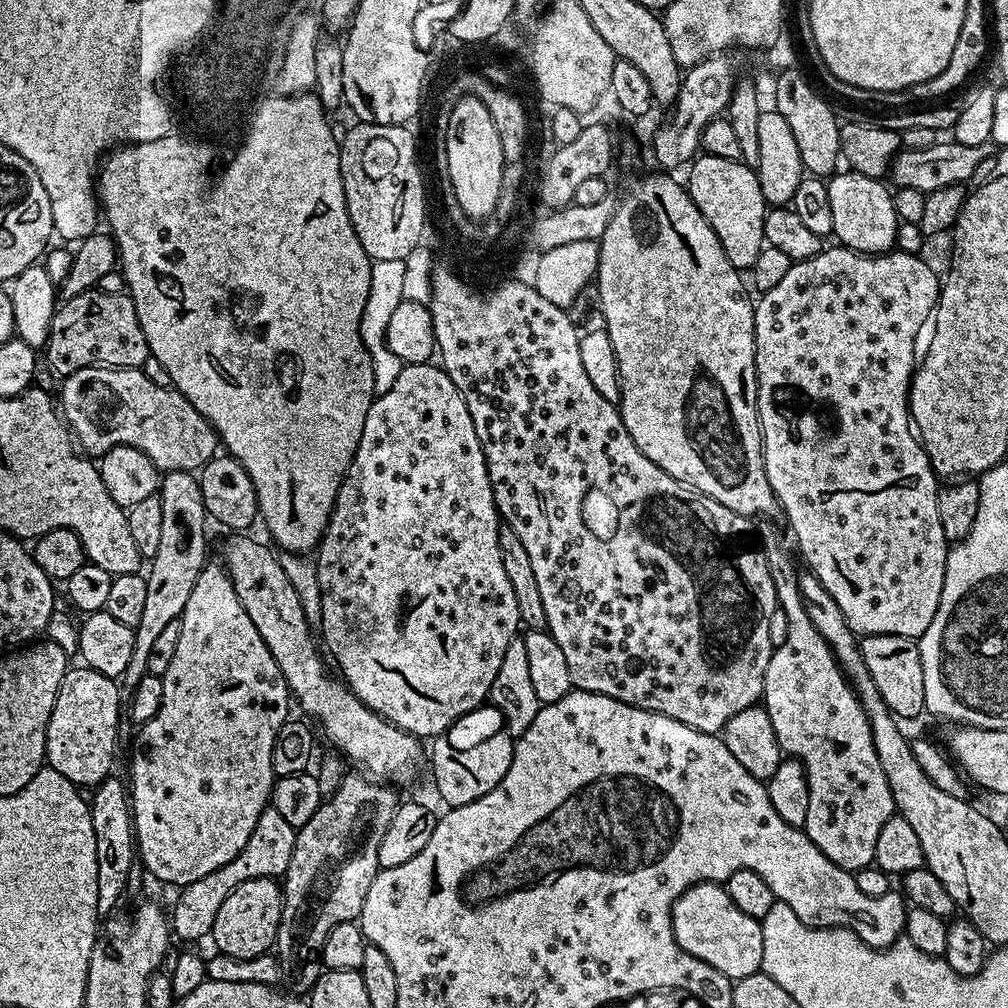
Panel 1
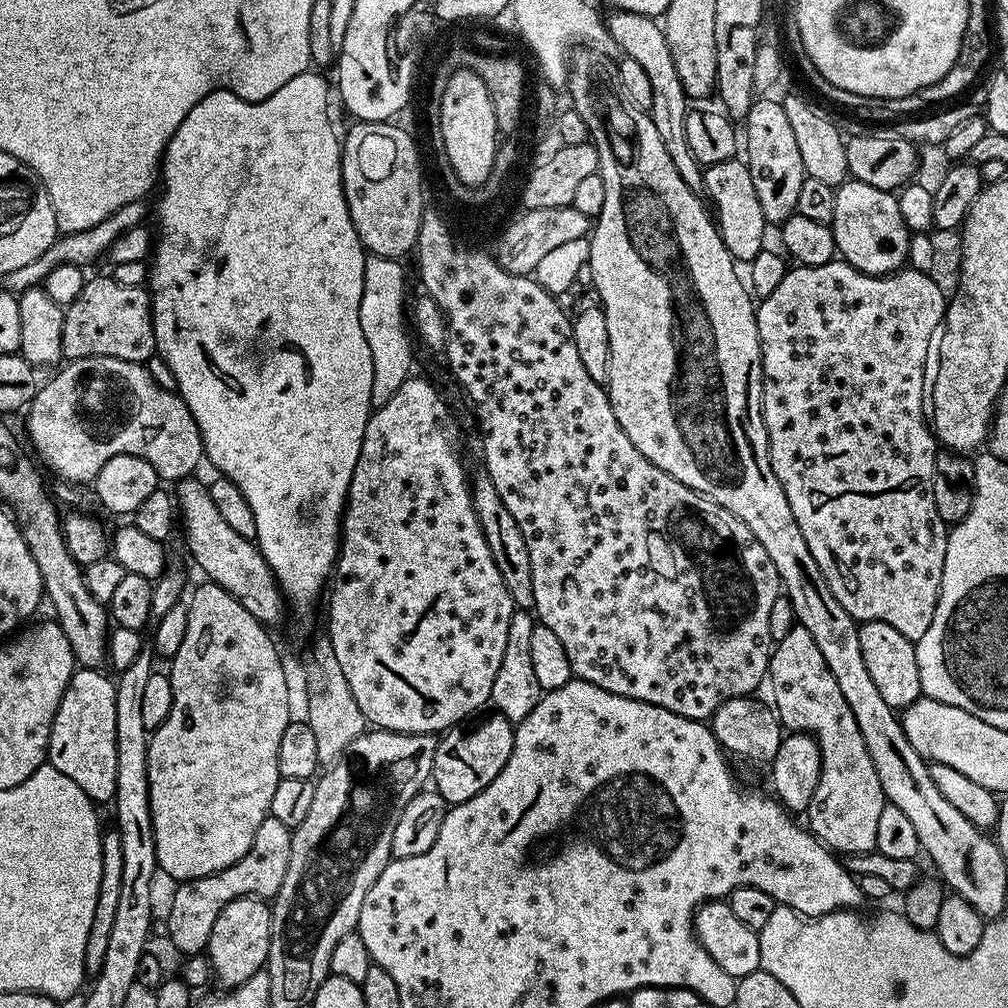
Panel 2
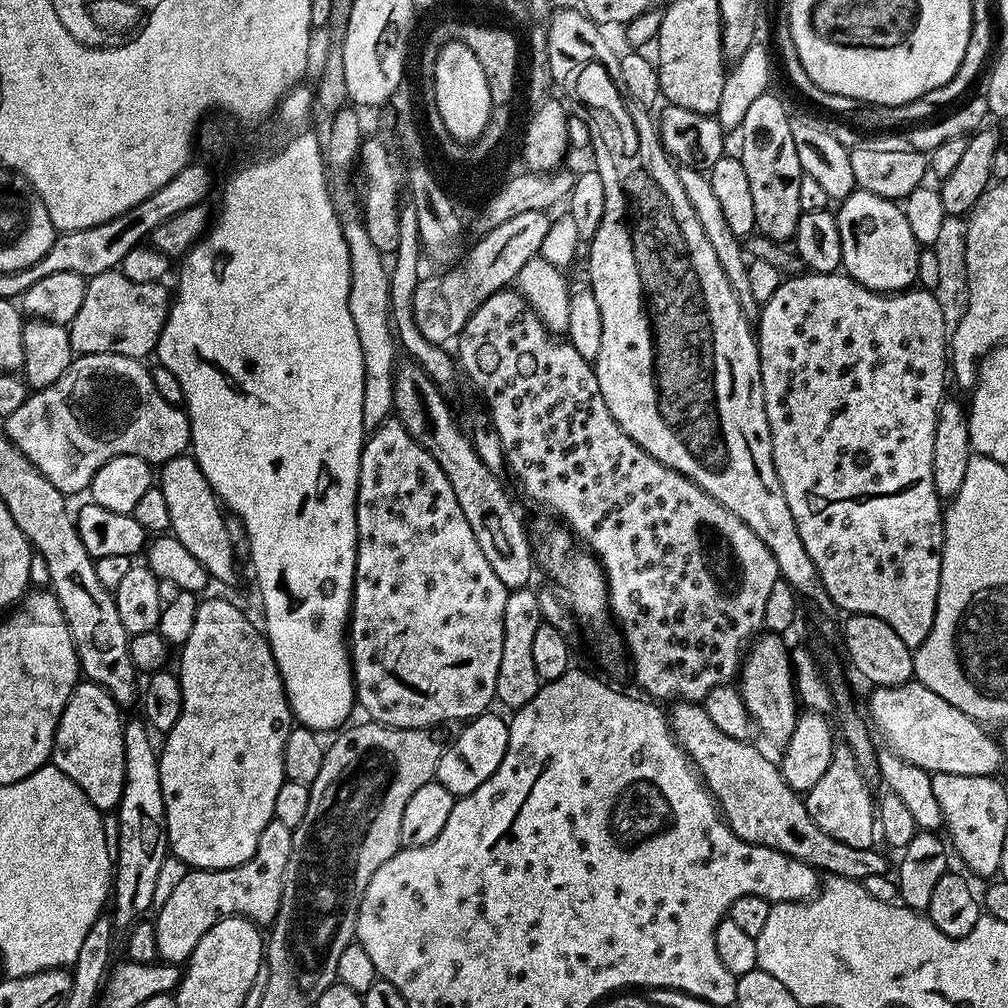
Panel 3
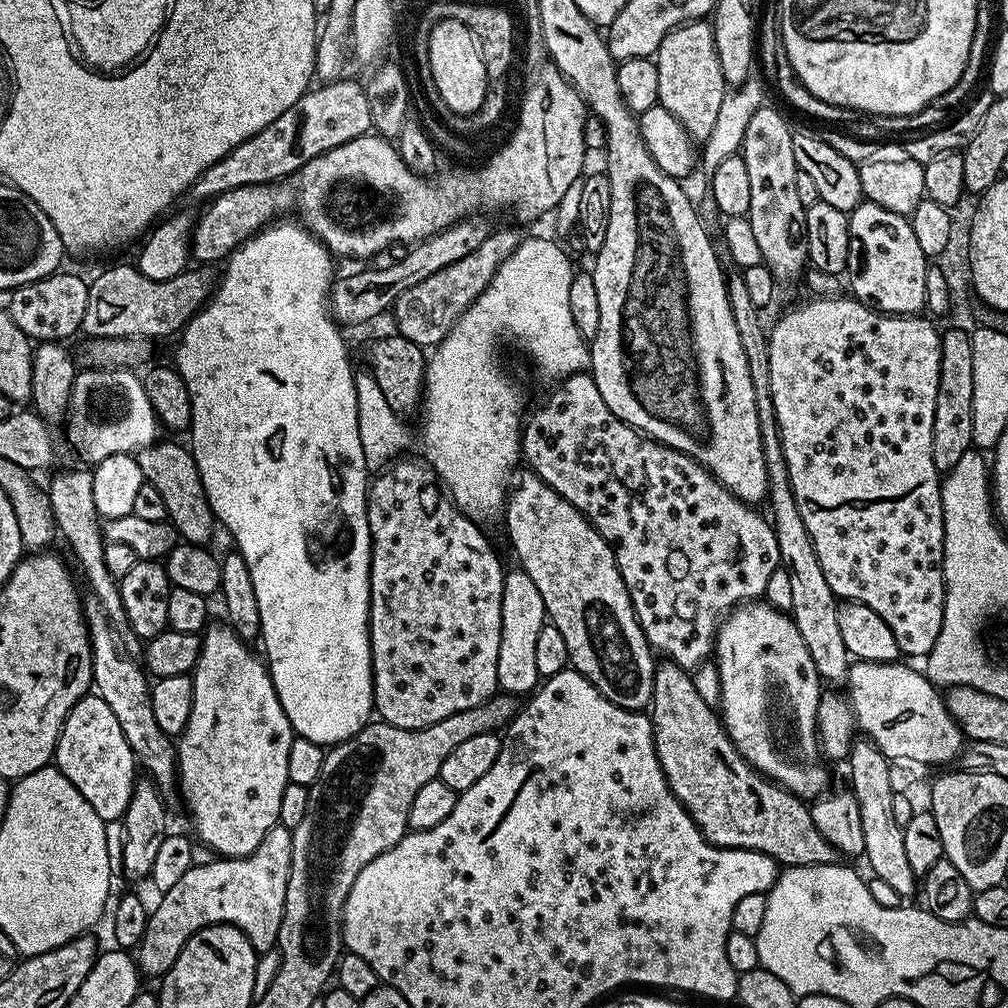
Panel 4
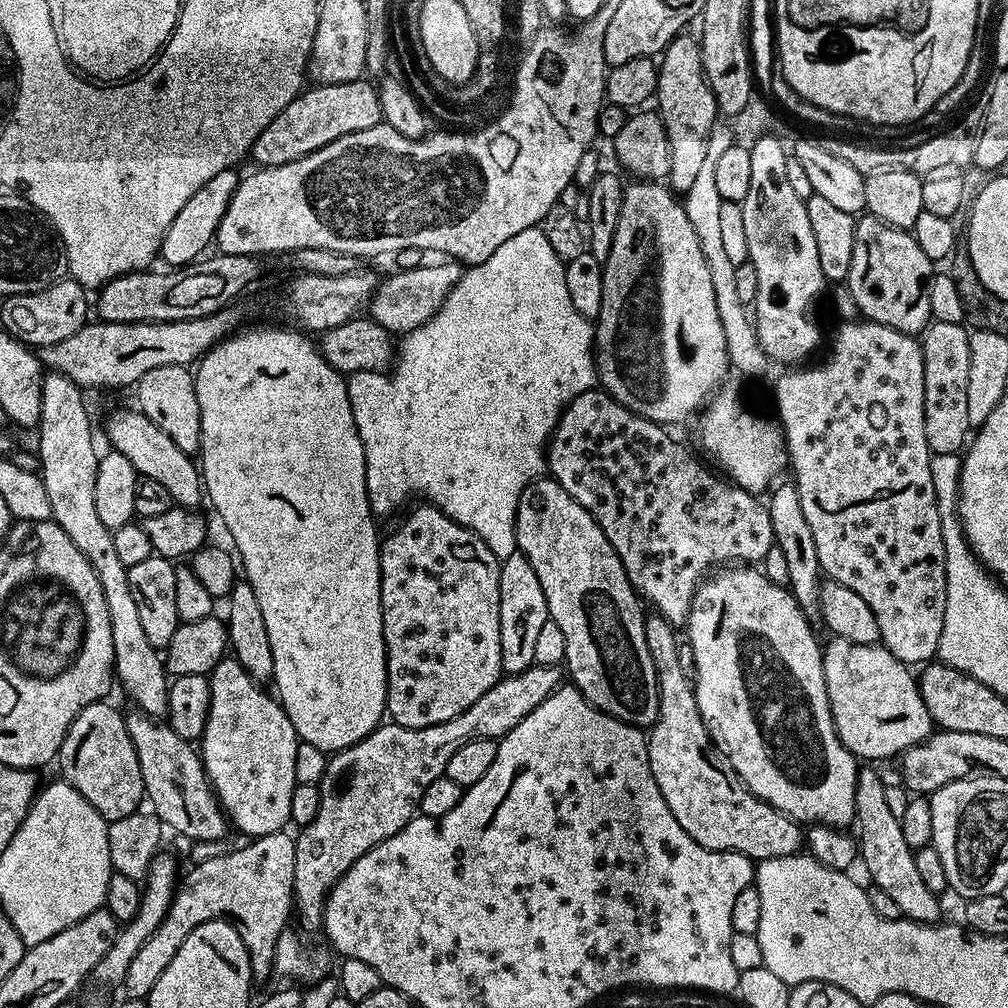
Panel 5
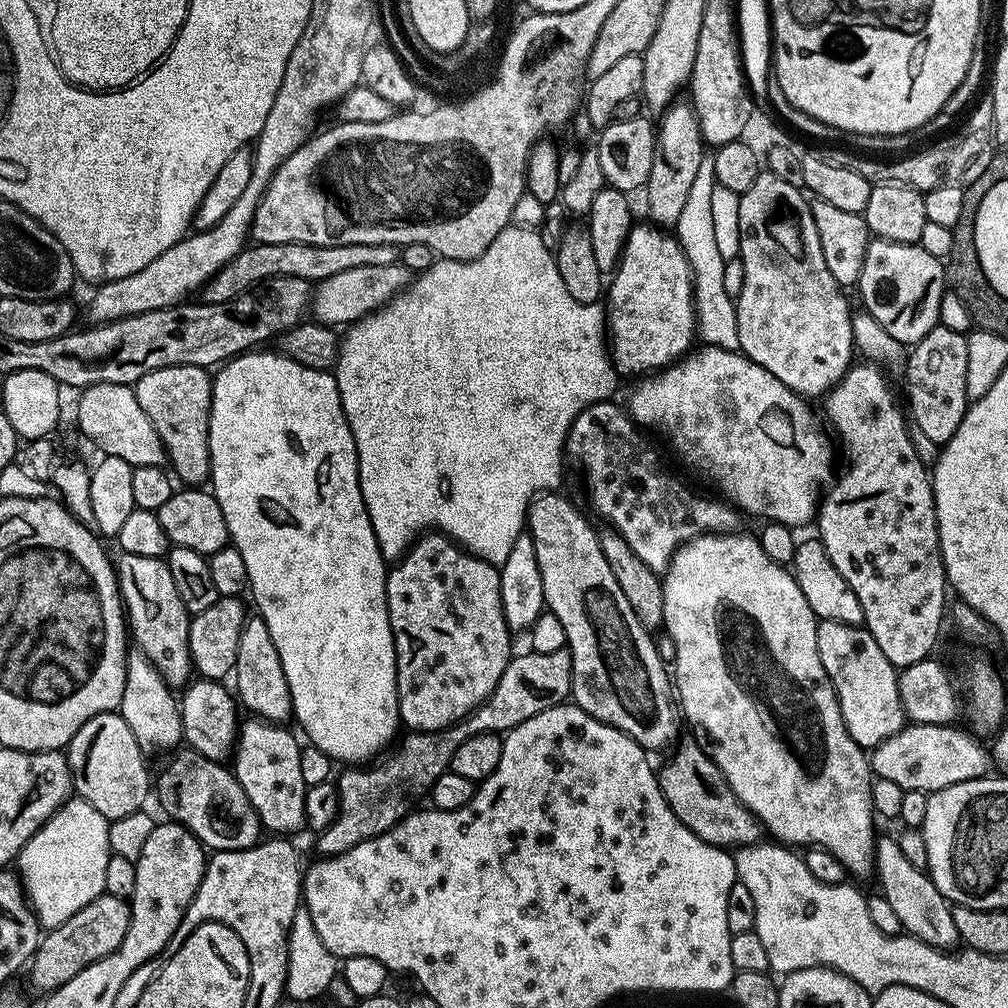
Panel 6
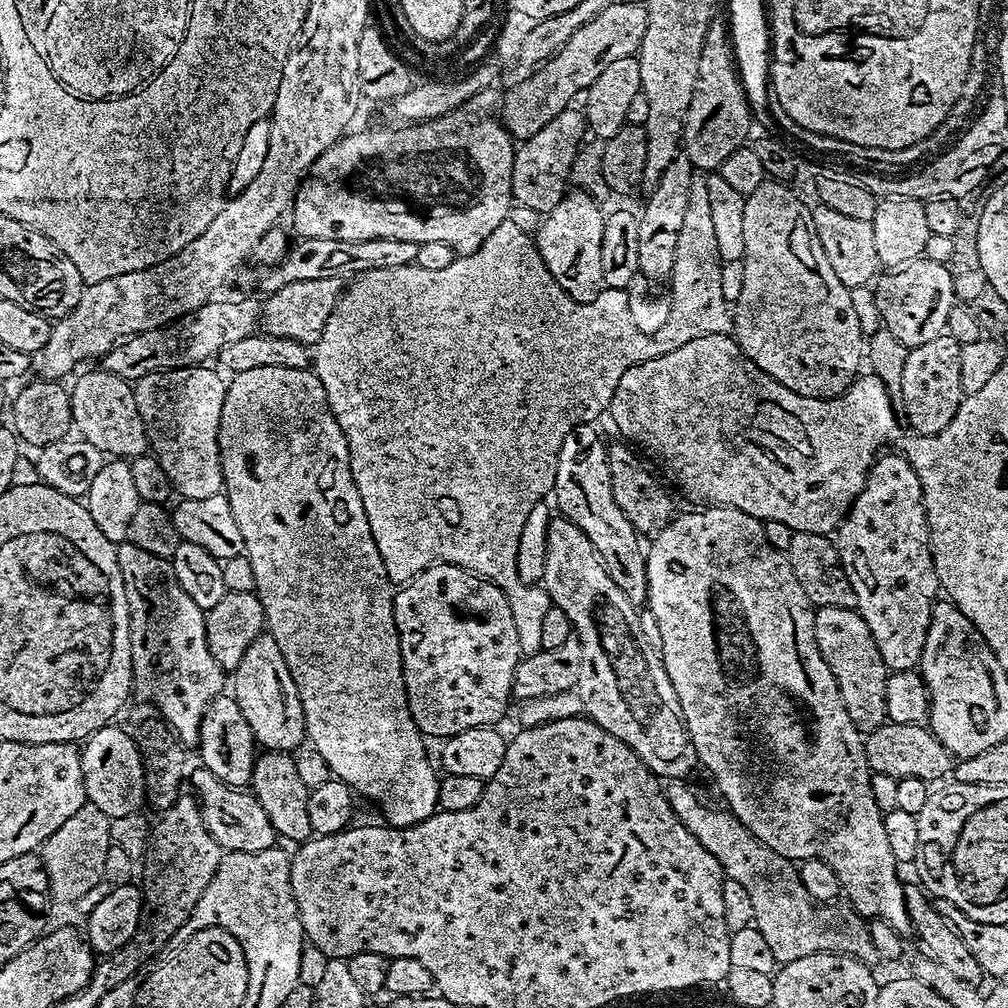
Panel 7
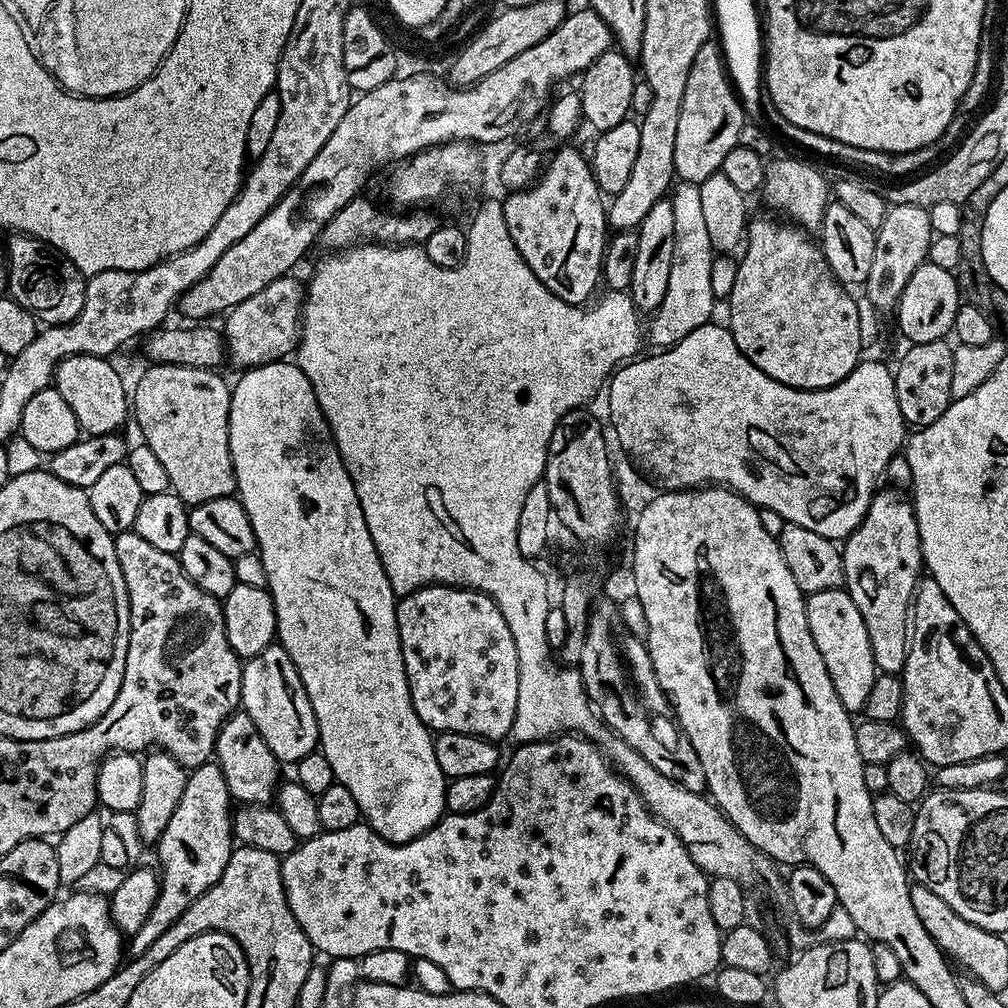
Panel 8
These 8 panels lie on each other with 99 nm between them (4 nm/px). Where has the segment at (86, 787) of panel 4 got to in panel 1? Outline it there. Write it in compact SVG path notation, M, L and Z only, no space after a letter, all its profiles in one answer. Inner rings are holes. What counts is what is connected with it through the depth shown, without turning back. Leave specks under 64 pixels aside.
M87 666L69 667L62 678L58 698L48 723L47 767L58 770L77 786L95 786L109 779L112 759L116 756L116 735L120 732L122 688L113 677L98 674Z

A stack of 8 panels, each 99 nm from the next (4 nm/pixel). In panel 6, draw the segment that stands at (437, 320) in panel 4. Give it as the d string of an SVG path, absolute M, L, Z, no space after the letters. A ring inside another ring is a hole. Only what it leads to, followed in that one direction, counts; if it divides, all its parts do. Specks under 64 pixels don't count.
M393 262L390 266L356 266L354 270L342 270L330 278L319 281L314 288L314 320L317 324L329 326L351 326L362 317L376 312L400 295L409 287L410 272L400 262Z

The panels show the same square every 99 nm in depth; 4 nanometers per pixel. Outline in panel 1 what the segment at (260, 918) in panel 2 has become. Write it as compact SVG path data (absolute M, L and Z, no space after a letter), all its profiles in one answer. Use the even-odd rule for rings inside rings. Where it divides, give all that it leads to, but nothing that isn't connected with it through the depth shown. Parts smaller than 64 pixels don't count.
M256 877L242 882L216 911L210 933L210 940L216 943L215 951L235 960L249 960L271 953L276 943L283 905L281 885L273 877Z

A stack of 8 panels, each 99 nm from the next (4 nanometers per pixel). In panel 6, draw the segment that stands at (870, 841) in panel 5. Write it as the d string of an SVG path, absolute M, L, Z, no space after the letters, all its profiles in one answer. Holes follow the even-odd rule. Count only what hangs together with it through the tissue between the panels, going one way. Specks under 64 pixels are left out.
M881 835L877 839L873 867L875 875L878 874L881 895L896 911L907 935L944 951L953 951L961 943L958 928L954 923L951 903L934 886L932 877L928 873L907 861L899 841L894 836Z

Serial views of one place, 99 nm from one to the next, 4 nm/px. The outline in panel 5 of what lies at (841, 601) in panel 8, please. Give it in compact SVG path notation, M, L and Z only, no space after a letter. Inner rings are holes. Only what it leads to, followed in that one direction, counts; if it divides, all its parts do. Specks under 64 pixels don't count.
M832 636L829 641L822 648L826 690L836 733L848 752L864 762L888 760L891 756L899 757L908 748L927 741L932 736L934 725L930 710L926 710L926 702L922 702L917 677L909 665L894 658L894 654L890 654L890 650L881 643L859 644L841 636Z

